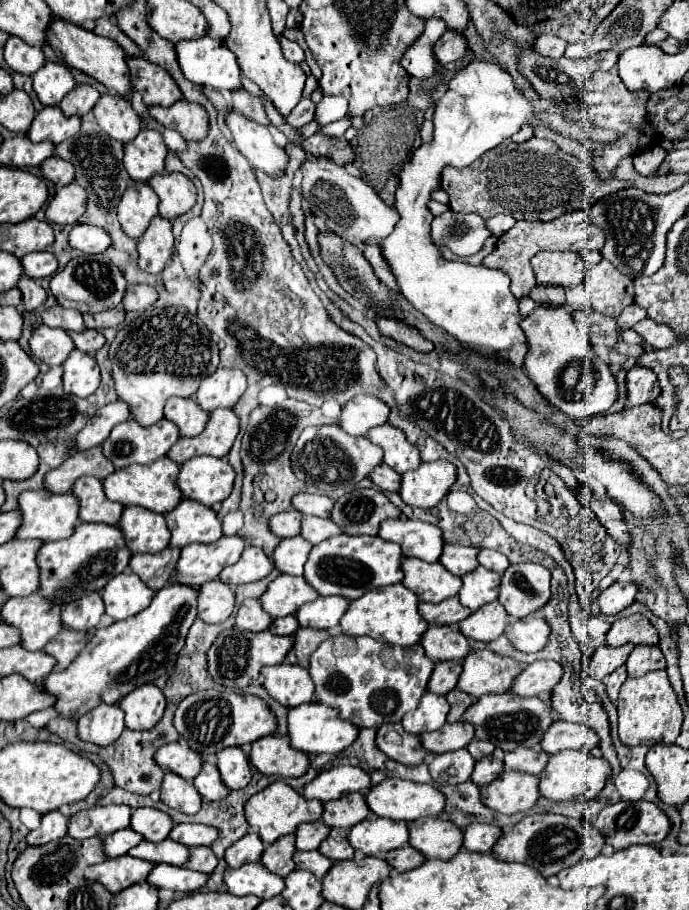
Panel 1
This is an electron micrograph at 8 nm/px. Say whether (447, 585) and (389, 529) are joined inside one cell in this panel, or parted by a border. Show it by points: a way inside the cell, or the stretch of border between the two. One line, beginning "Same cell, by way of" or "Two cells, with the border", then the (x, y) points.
Two cells, with the border (403, 557), (413, 556), (414, 558), (424, 559), (426, 562), (429, 563), (436, 563), (439, 561)

